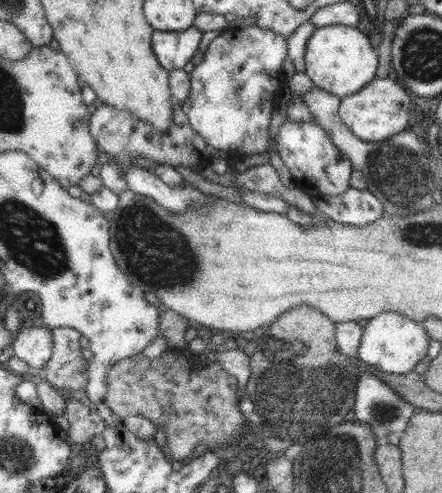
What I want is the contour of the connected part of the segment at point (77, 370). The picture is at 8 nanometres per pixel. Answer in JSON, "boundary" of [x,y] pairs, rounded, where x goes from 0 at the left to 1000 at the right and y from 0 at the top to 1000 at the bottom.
{"boundary":[[[149,663],[113,665],[118,718],[100,744],[104,773],[133,793],[190,793],[197,783],[201,732],[186,722],[183,677]]]}

